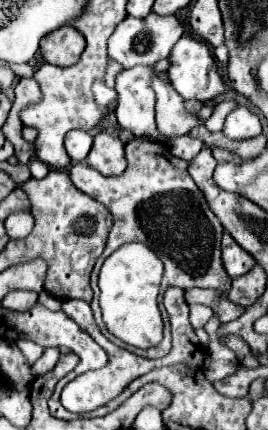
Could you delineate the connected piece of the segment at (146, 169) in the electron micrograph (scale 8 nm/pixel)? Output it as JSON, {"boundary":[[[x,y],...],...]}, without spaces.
{"boundary":[[[136,138],[126,144],[126,160],[128,168],[118,178],[106,178],[86,166],[86,162],[76,162],[68,170],[72,184],[102,202],[114,216],[114,228],[106,250],[96,264],[102,266],[102,262],[126,242],[142,242],[164,262],[162,290],[178,286],[182,290],[212,288],[228,292],[232,278],[226,274],[220,258],[224,228],[186,172],[188,162],[172,156],[166,144],[152,144]]]}

